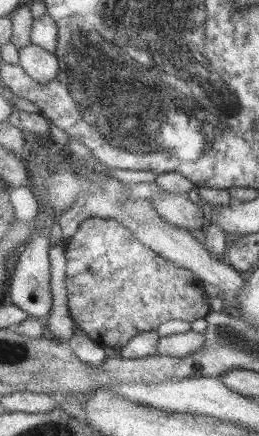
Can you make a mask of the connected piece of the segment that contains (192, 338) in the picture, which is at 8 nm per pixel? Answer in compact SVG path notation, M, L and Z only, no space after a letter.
M191 329L181 333L173 333L157 338L152 355L184 358L187 354L196 352L202 342L203 334Z

